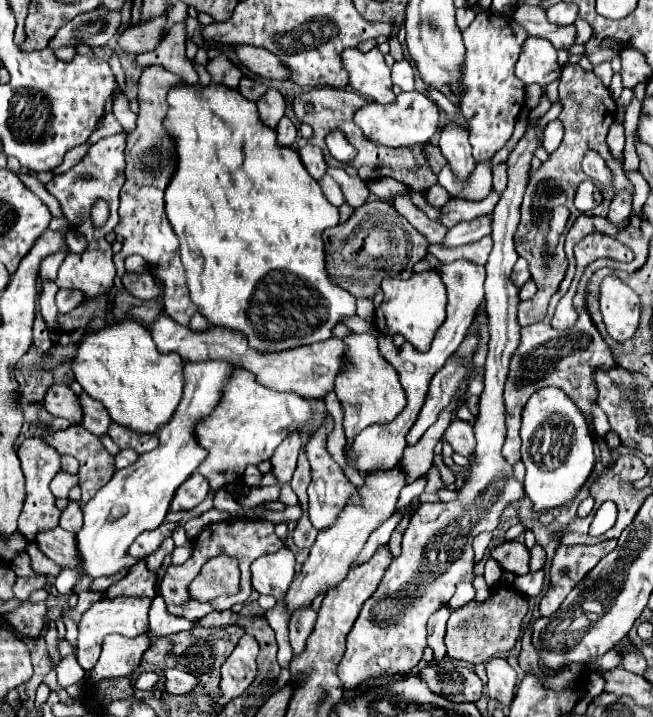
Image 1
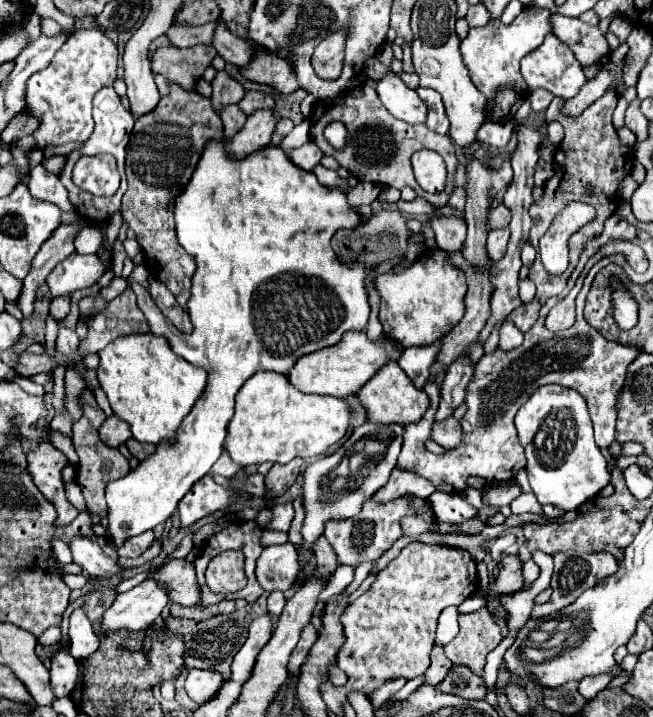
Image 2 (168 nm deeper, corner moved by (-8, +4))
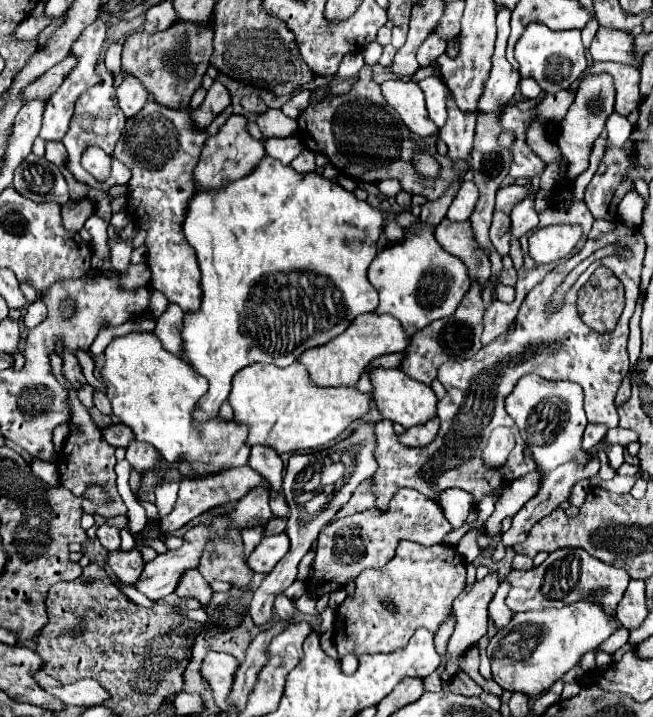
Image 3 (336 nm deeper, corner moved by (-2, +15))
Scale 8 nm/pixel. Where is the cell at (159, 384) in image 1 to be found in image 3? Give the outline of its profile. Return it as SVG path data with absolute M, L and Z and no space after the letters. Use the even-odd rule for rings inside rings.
M128 333L124 337L116 337L108 345L104 355L106 355L106 363L102 369L102 379L108 387L108 399L112 403L114 415L134 431L138 441L146 441L146 443L154 445L164 461L190 463L192 471L200 477L216 475L224 469L242 467L248 463L250 447L246 445L246 437L248 437L246 425L240 427L234 419L224 421L222 417L212 417L210 421L206 421L202 425L192 423L192 413L194 413L200 397L206 393L208 381L204 377L200 377L198 373L194 373L194 369L188 363L184 365L182 359L168 353L154 333Z

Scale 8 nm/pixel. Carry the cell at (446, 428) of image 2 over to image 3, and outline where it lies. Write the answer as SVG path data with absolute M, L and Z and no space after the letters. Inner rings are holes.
M438 417L430 419L426 425L406 429L402 435L398 435L398 441L406 447L424 447L436 437L436 433L438 433Z

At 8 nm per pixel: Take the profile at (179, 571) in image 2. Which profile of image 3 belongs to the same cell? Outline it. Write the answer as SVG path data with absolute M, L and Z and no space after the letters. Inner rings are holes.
M192 569L182 577L182 581L180 581L178 589L176 589L176 595L178 597L194 597L194 599L198 599L202 603L202 607L206 607L210 603L212 595L214 595L214 591L206 583L206 579L196 569Z

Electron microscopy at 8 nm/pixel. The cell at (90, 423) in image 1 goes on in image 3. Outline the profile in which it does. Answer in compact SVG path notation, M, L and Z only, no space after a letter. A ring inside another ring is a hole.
M122 423L104 429L102 435L104 435L104 439L106 439L112 447L124 447L124 449L126 449L126 447L130 445L130 441L134 439L134 433L132 433L126 425L122 425Z

